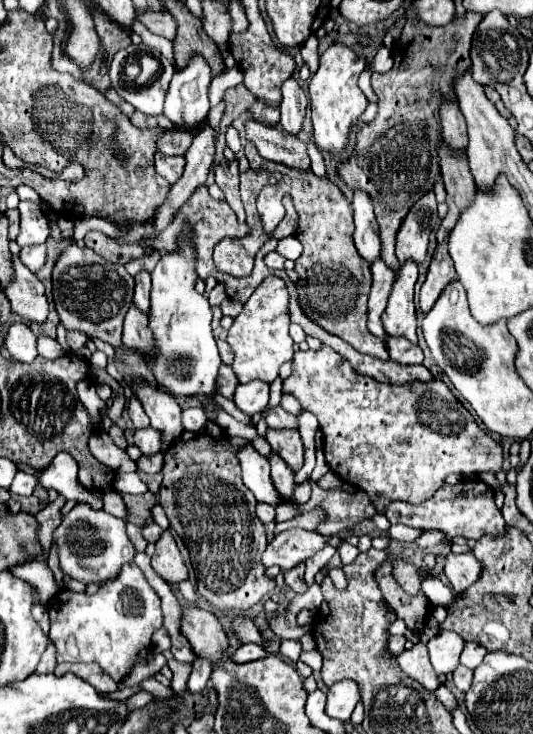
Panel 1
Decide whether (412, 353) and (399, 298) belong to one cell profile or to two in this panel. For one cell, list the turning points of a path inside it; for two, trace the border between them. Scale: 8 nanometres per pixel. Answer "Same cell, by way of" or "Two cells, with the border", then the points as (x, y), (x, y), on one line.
Two cells, with the border (390, 336), (406, 337), (406, 339), (409, 339), (411, 342), (418, 344)

